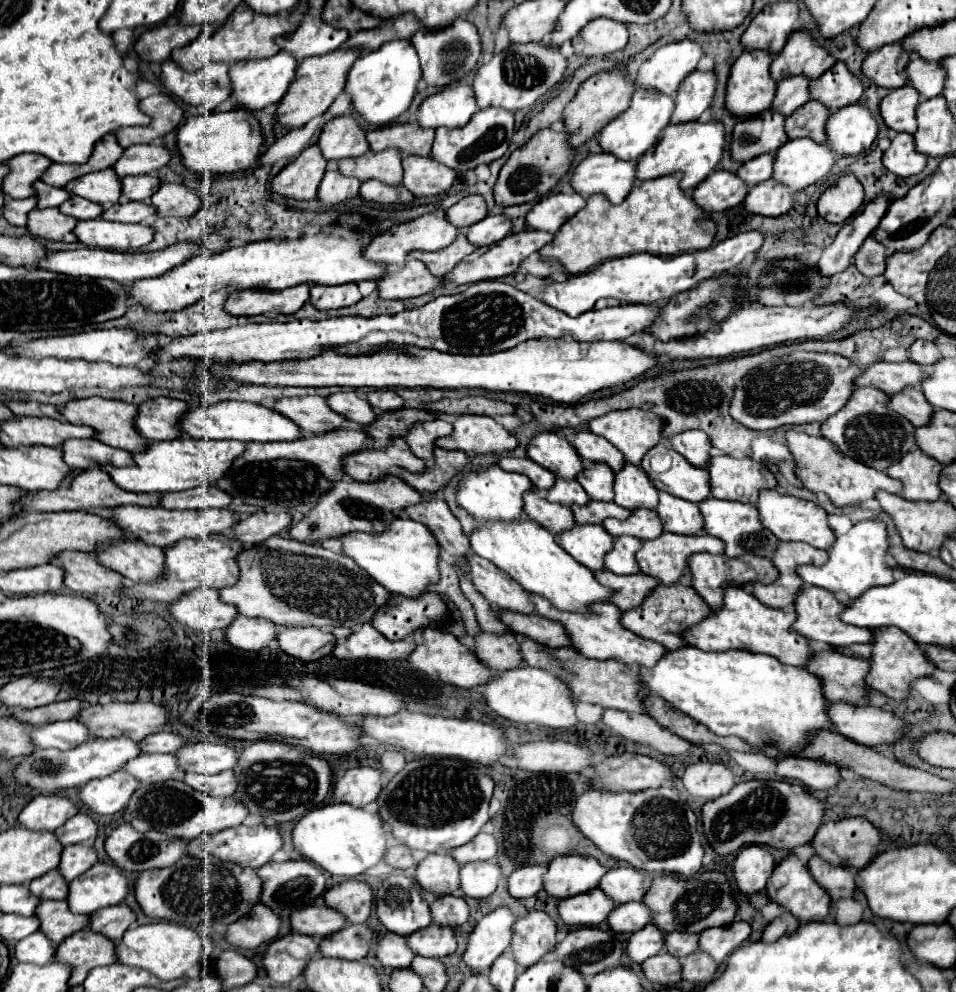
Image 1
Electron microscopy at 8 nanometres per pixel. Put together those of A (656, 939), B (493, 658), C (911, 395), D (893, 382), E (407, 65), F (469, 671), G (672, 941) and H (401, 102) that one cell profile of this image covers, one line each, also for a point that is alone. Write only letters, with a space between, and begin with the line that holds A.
A
B
C
D
E H
F
G

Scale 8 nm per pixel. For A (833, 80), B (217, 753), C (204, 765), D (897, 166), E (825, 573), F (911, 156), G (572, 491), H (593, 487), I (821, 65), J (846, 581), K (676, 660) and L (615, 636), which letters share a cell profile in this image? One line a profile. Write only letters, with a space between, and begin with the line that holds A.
A
B C
D F
E J
G
H
I
K
L

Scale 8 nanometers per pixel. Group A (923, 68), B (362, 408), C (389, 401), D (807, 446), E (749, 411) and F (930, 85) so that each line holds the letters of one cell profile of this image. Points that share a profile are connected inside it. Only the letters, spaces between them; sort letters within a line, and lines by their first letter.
A F
B
C
D
E

